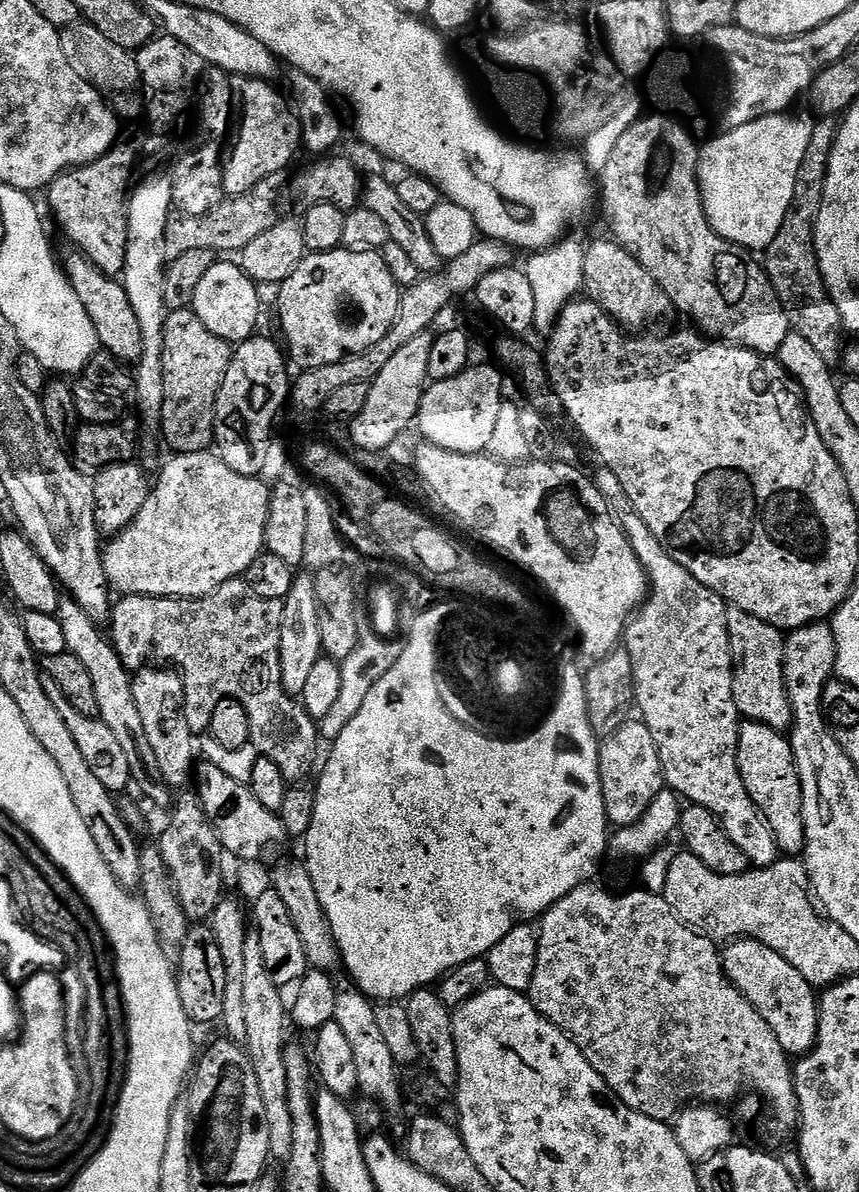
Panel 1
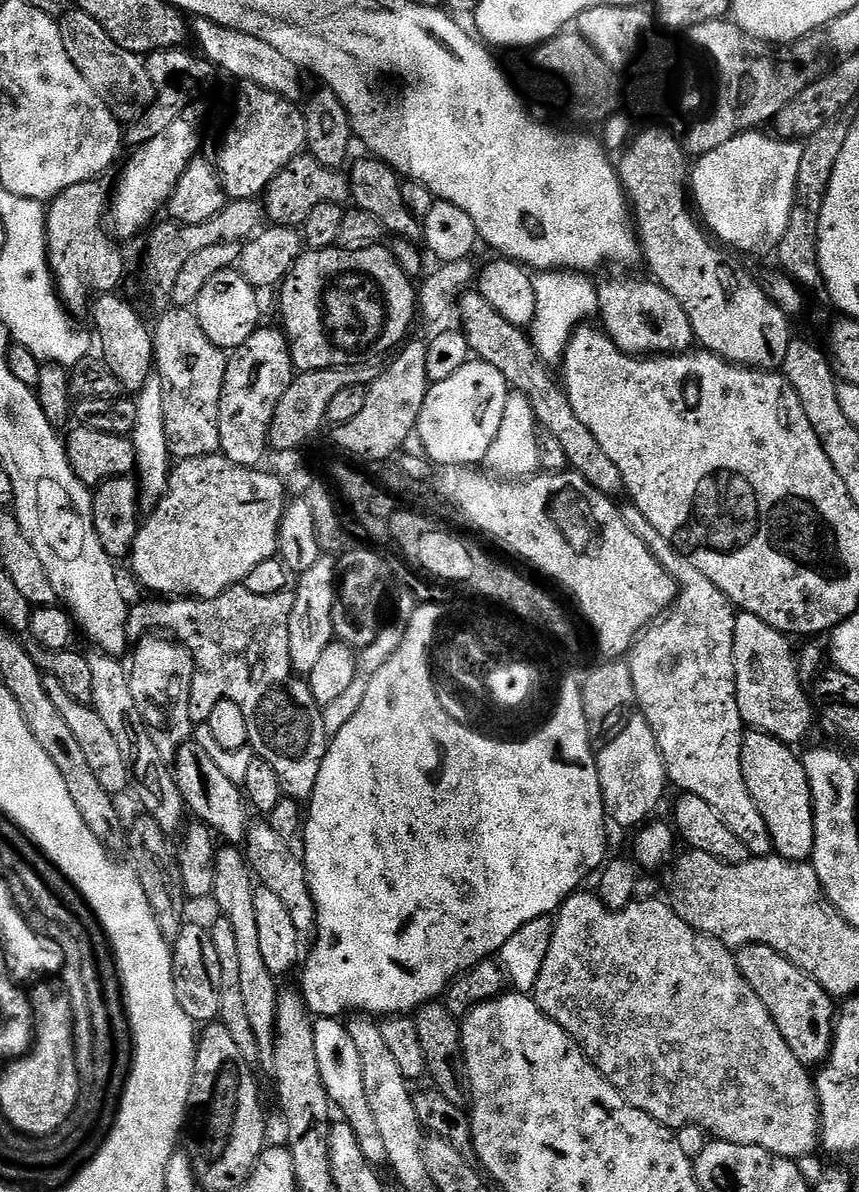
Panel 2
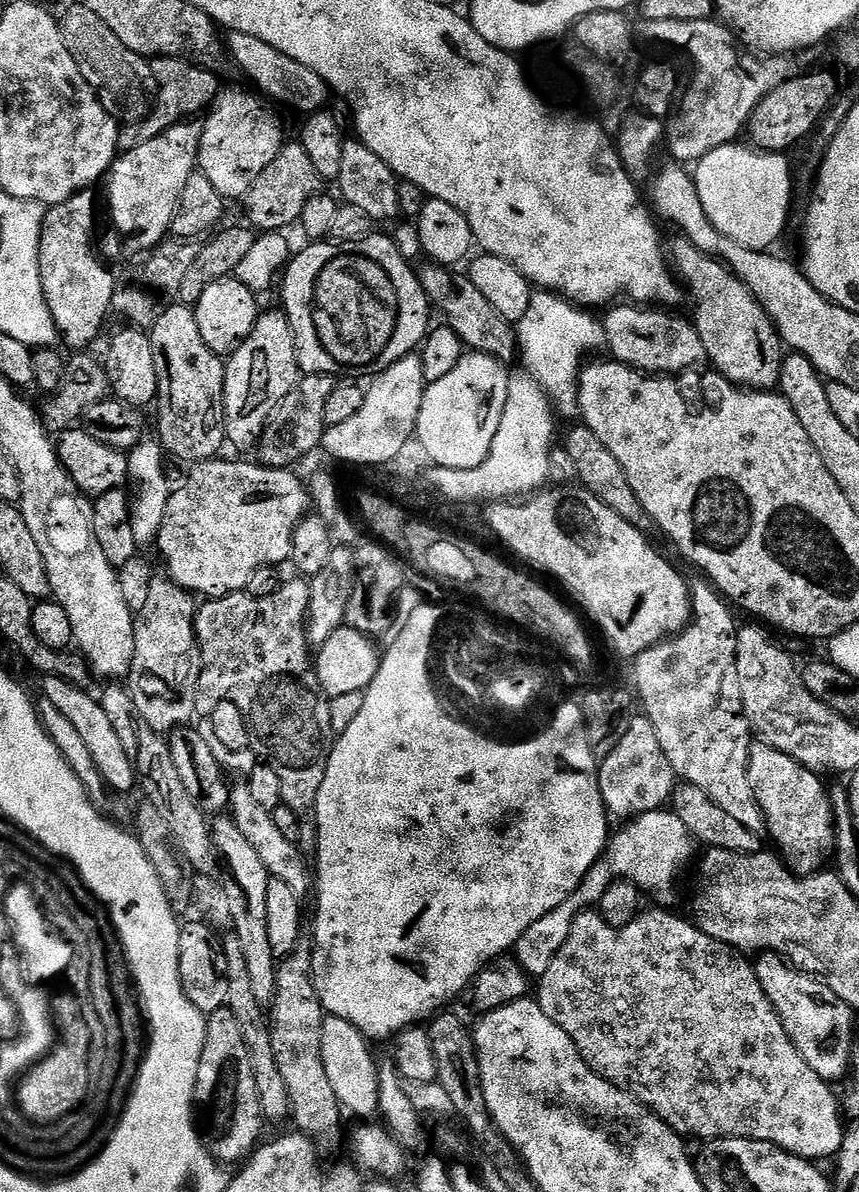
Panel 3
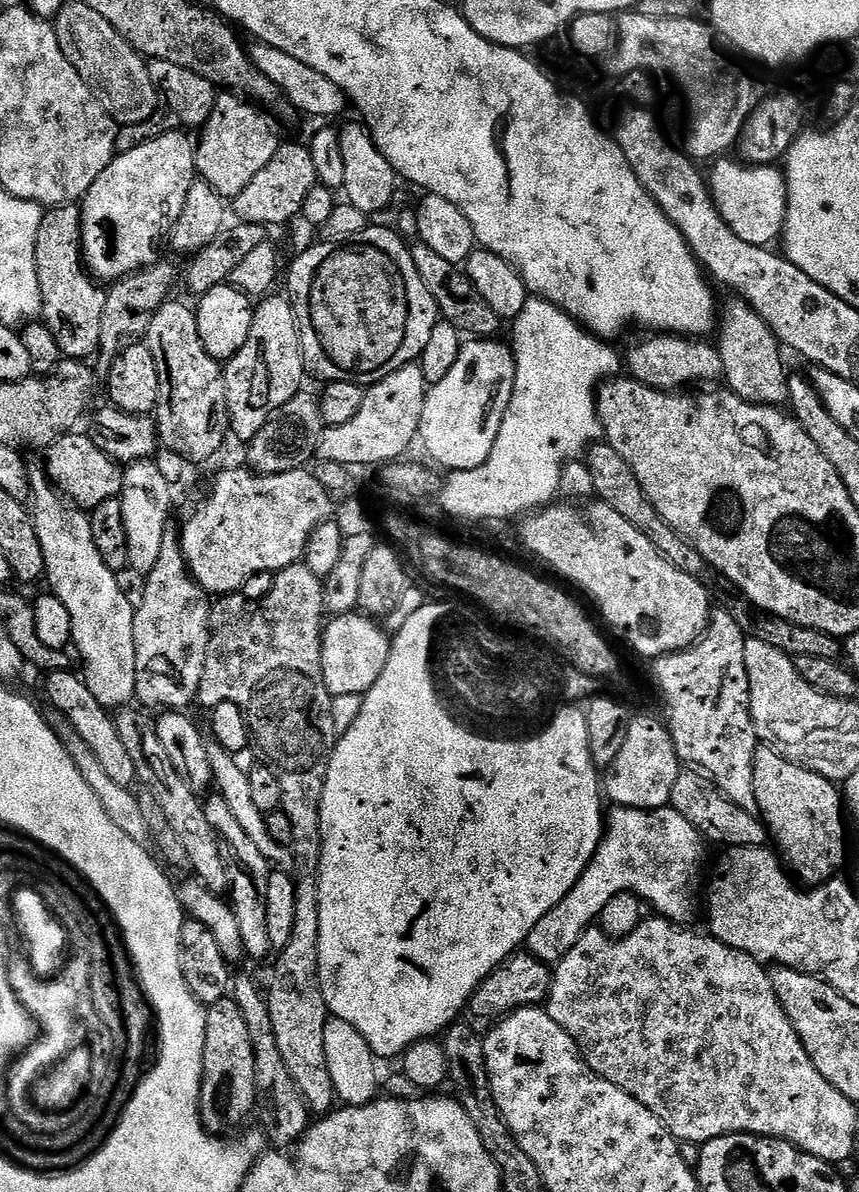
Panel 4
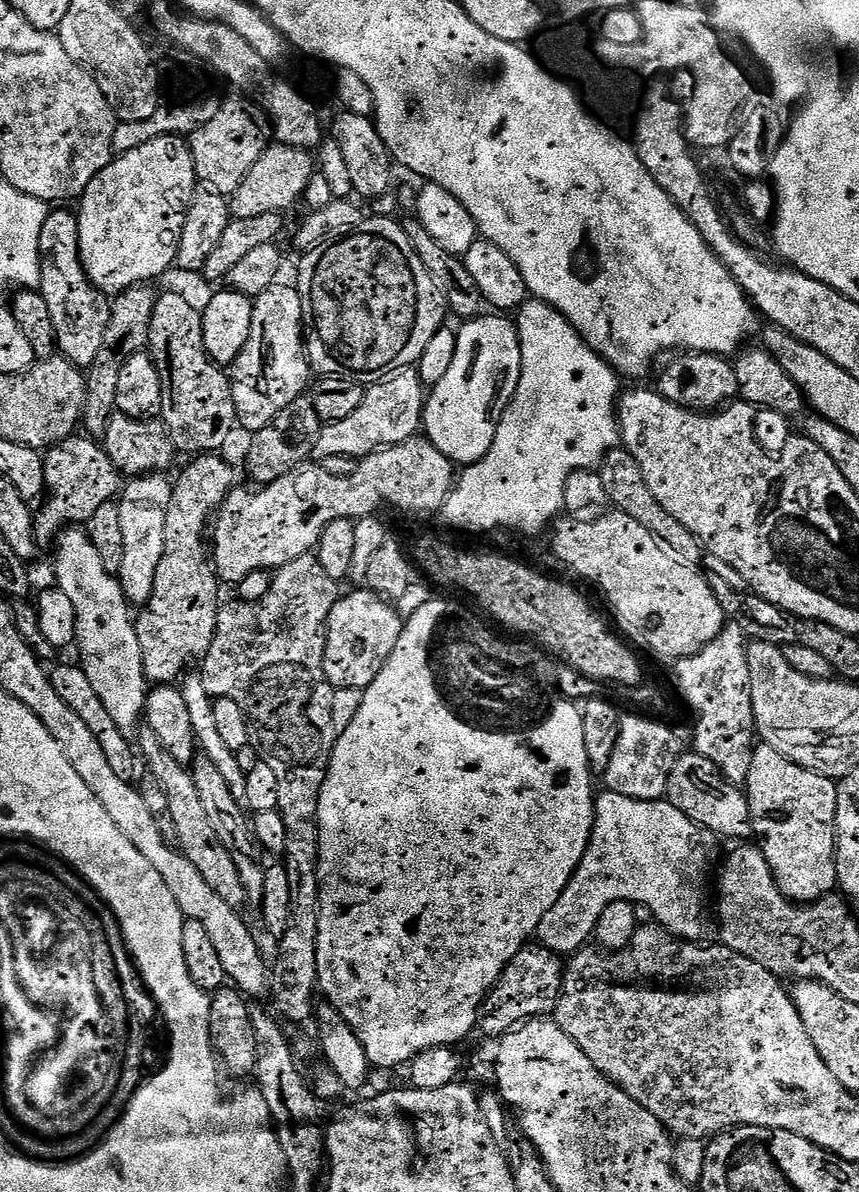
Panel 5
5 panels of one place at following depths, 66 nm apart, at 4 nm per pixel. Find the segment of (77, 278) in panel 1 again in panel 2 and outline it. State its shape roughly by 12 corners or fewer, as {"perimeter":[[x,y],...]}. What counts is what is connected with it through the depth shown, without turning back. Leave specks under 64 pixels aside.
{"perimeter":[[120,294],[91,301],[104,365],[135,394],[154,368],[152,328]]}

